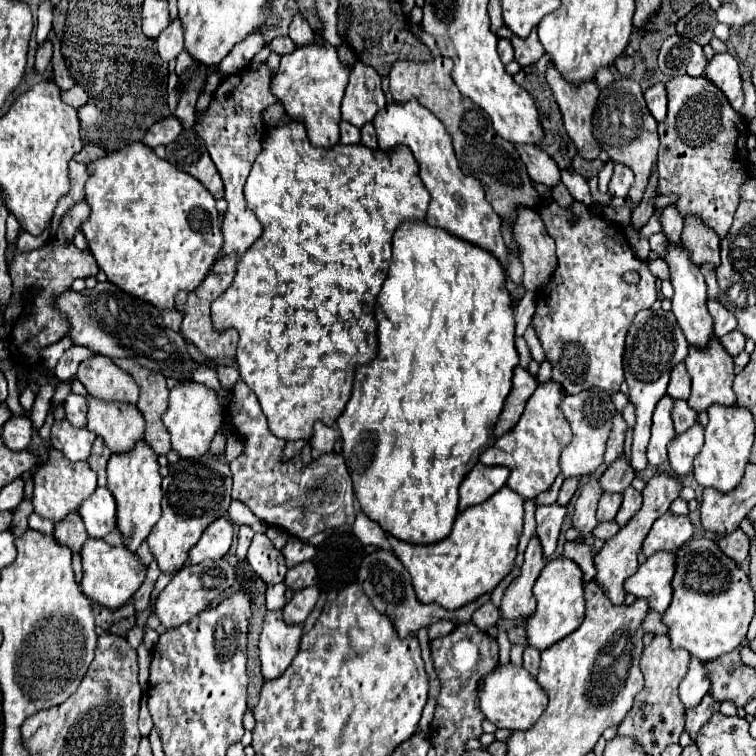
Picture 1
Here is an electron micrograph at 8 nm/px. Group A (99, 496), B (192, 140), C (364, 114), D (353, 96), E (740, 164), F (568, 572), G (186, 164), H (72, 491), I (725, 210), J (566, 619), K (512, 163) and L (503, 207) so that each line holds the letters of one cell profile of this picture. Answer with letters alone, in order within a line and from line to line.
A
B G
C D
E I
F J
H
K L

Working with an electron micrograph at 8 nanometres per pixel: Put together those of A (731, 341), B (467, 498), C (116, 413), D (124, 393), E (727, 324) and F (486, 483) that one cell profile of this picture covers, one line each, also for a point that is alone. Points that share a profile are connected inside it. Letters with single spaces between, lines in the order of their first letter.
A
B F
C
D
E

